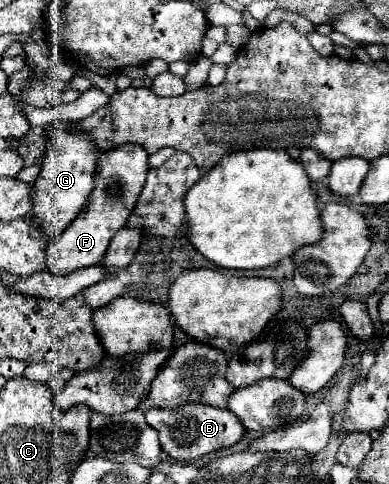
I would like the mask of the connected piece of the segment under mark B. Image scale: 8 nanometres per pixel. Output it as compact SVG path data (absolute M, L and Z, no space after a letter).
M190 402L180 408L150 408L146 412L146 422L154 430L158 430L162 450L178 462L198 460L204 454L232 446L244 434L242 422L230 410L214 408L208 404L200 404L200 402Z

